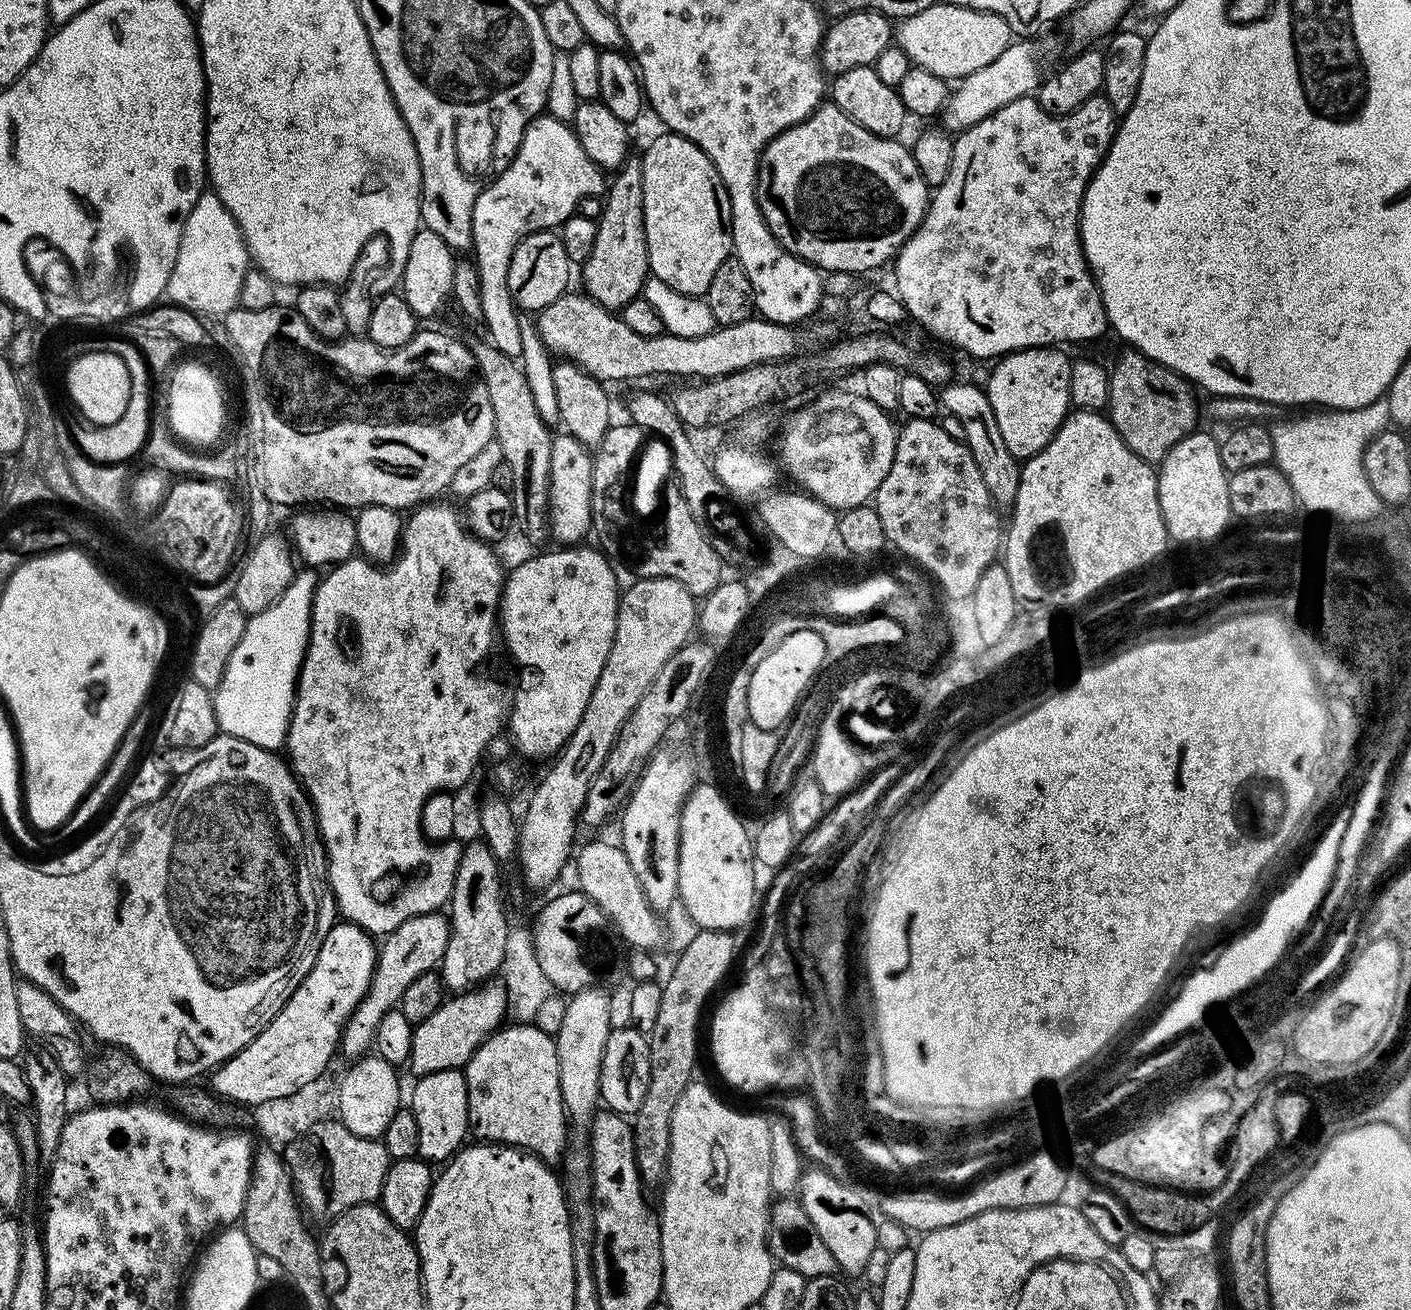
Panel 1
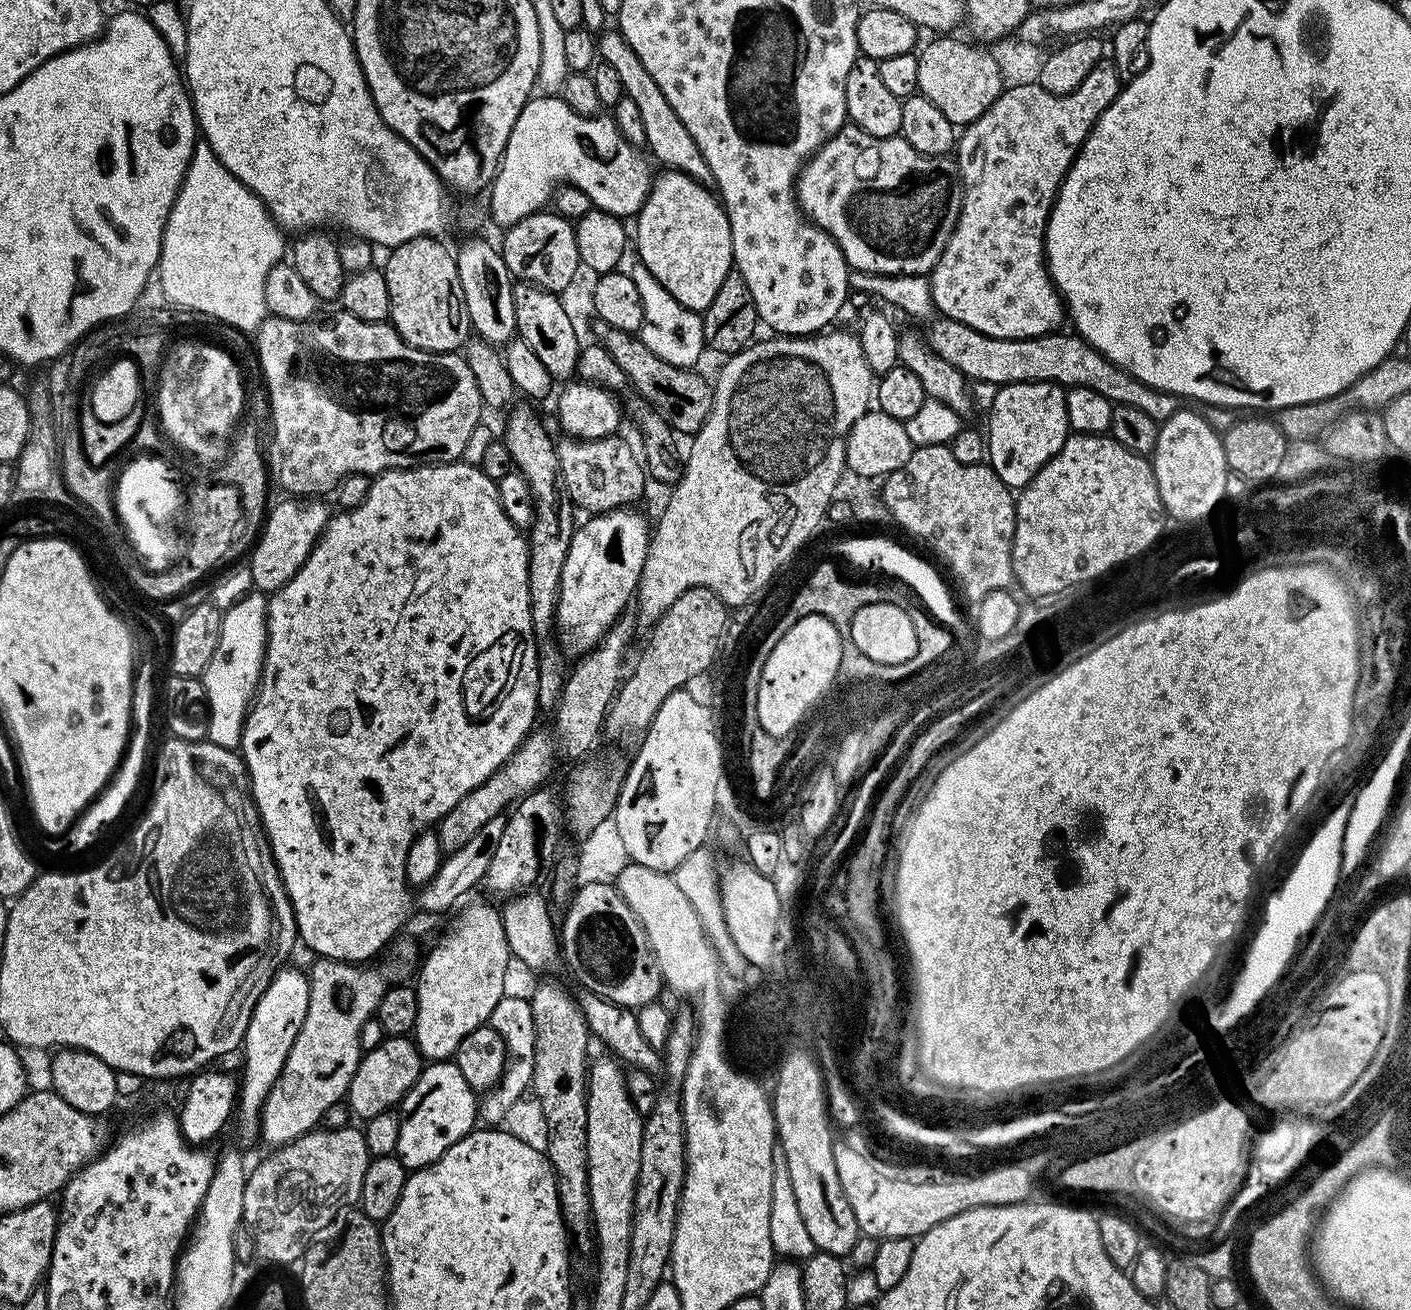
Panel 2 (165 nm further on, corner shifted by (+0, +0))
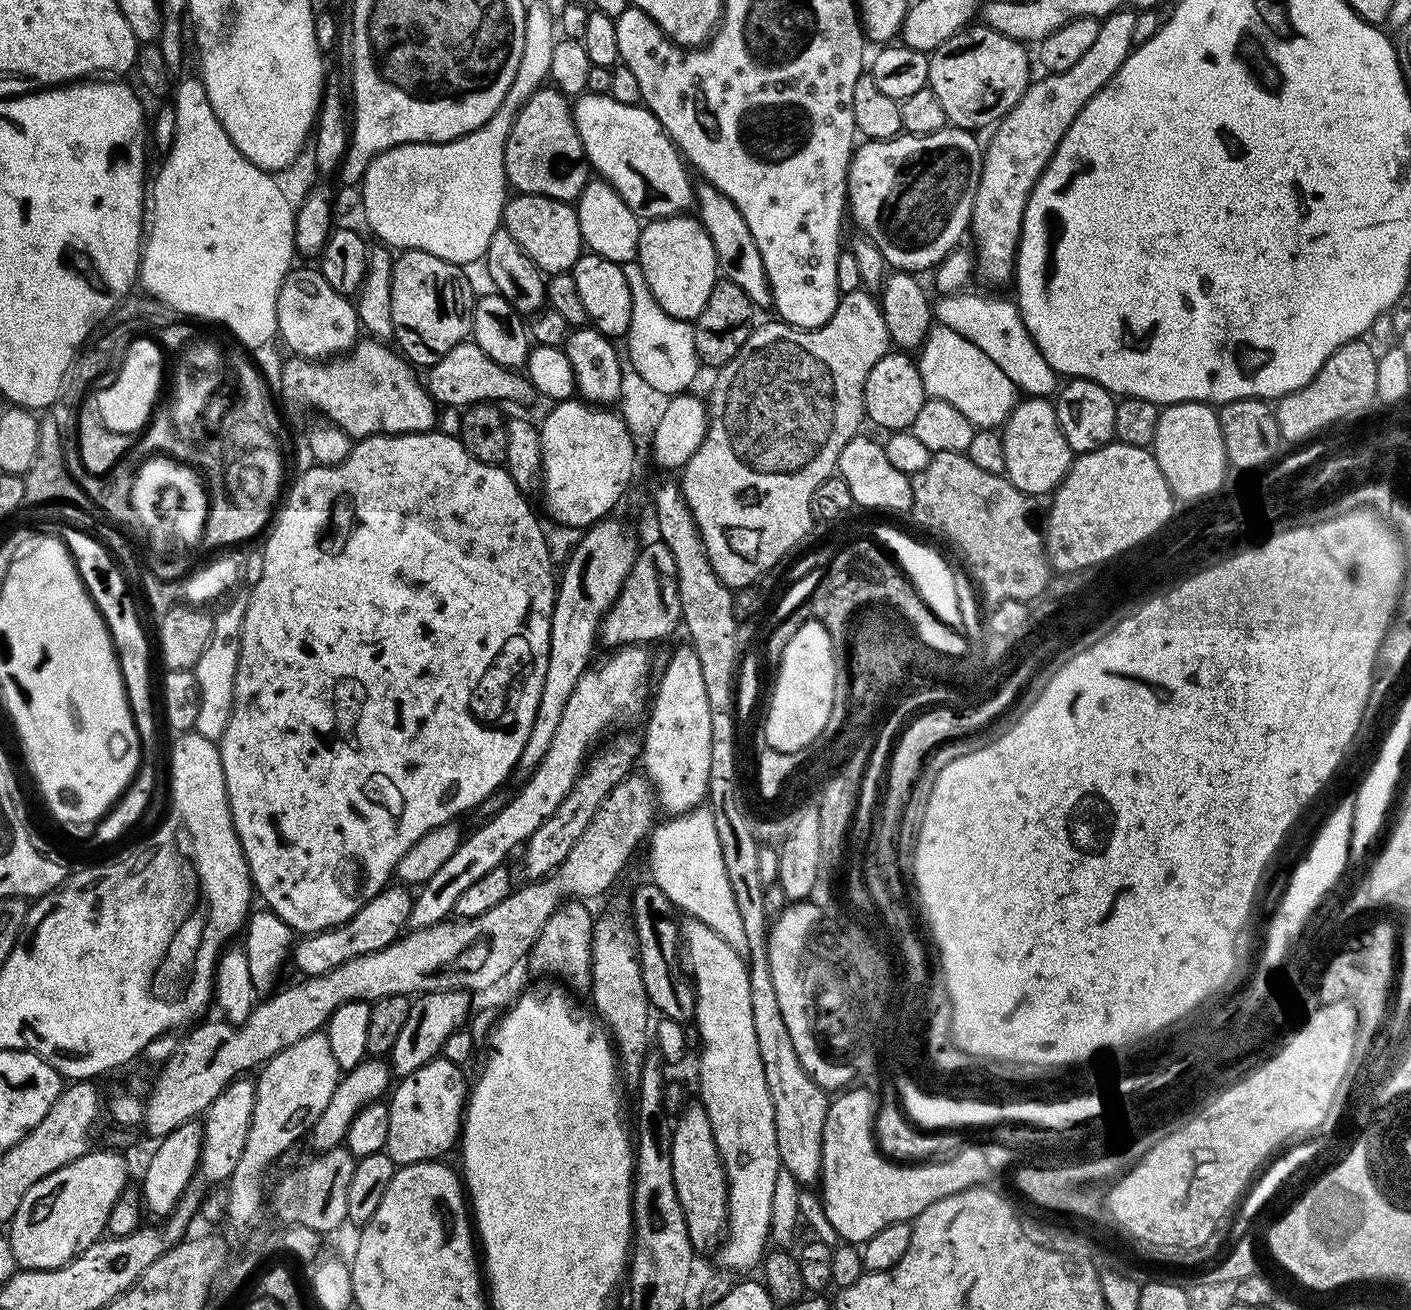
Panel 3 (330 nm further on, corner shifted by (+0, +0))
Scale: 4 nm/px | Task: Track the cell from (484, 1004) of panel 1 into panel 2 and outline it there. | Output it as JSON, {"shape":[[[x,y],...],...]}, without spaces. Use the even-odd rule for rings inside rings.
{"shape":[[[408,1036],[387,1037],[377,1048],[361,1055],[358,1070],[348,1087],[346,1104],[364,1122],[374,1118],[374,1114],[395,1109],[419,1078],[421,1067],[422,1057],[416,1049],[415,1039]]]}

